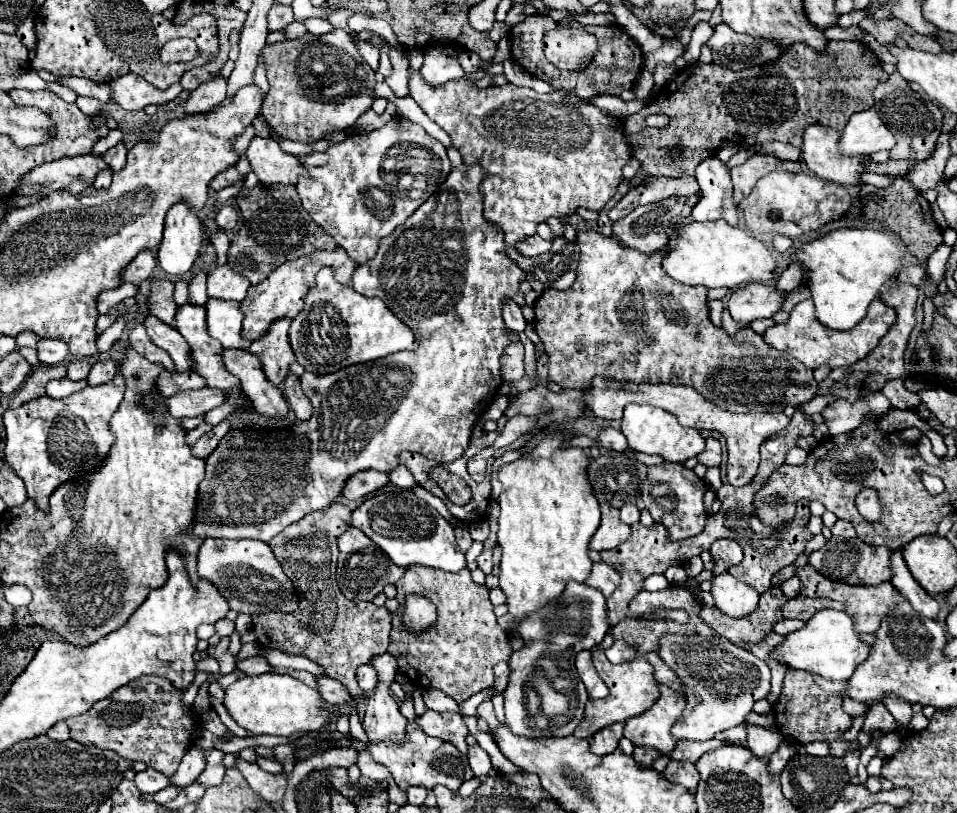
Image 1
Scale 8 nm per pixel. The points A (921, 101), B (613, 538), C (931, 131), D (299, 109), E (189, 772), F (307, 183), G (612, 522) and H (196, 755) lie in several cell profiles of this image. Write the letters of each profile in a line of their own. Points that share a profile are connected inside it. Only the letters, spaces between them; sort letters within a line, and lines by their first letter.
A C
B G
D
E H
F

